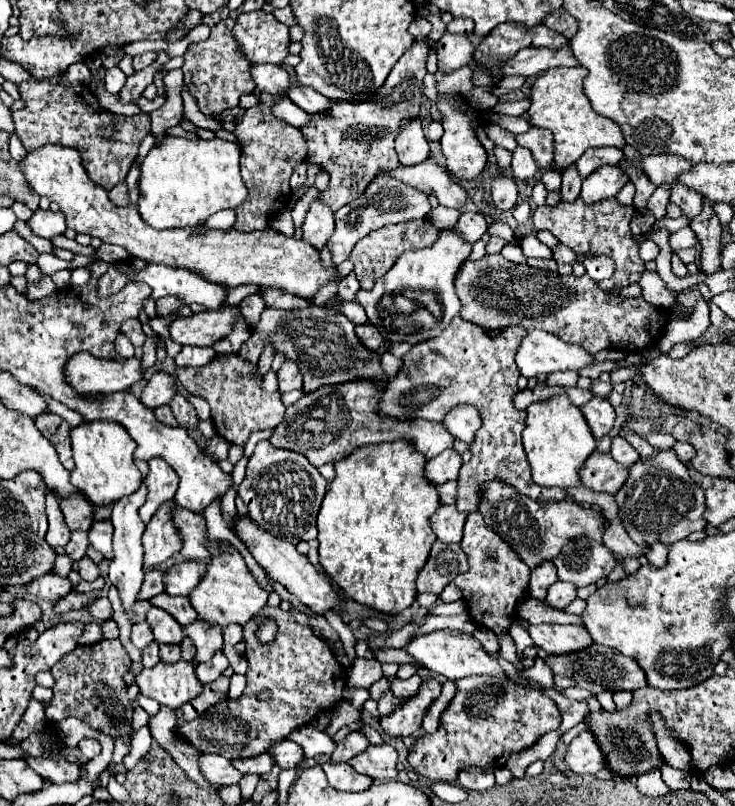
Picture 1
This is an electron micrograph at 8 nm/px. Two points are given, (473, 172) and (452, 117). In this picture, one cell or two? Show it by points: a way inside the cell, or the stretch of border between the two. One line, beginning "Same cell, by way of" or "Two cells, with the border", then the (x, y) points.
Same cell, by way of (463, 133)

